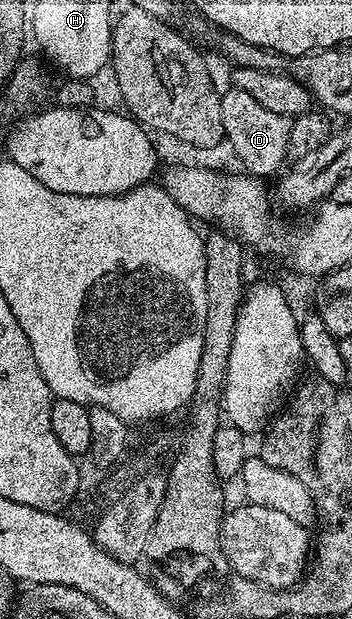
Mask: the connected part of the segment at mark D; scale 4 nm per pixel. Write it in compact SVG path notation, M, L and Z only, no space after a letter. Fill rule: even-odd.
M228 87L228 90L220 93L220 106L226 145L232 148L233 155L240 160L239 168L248 176L261 179L268 179L271 173L279 174L280 164L289 160L292 118L262 107L262 103L257 103L252 96L246 95L246 91L235 87Z

